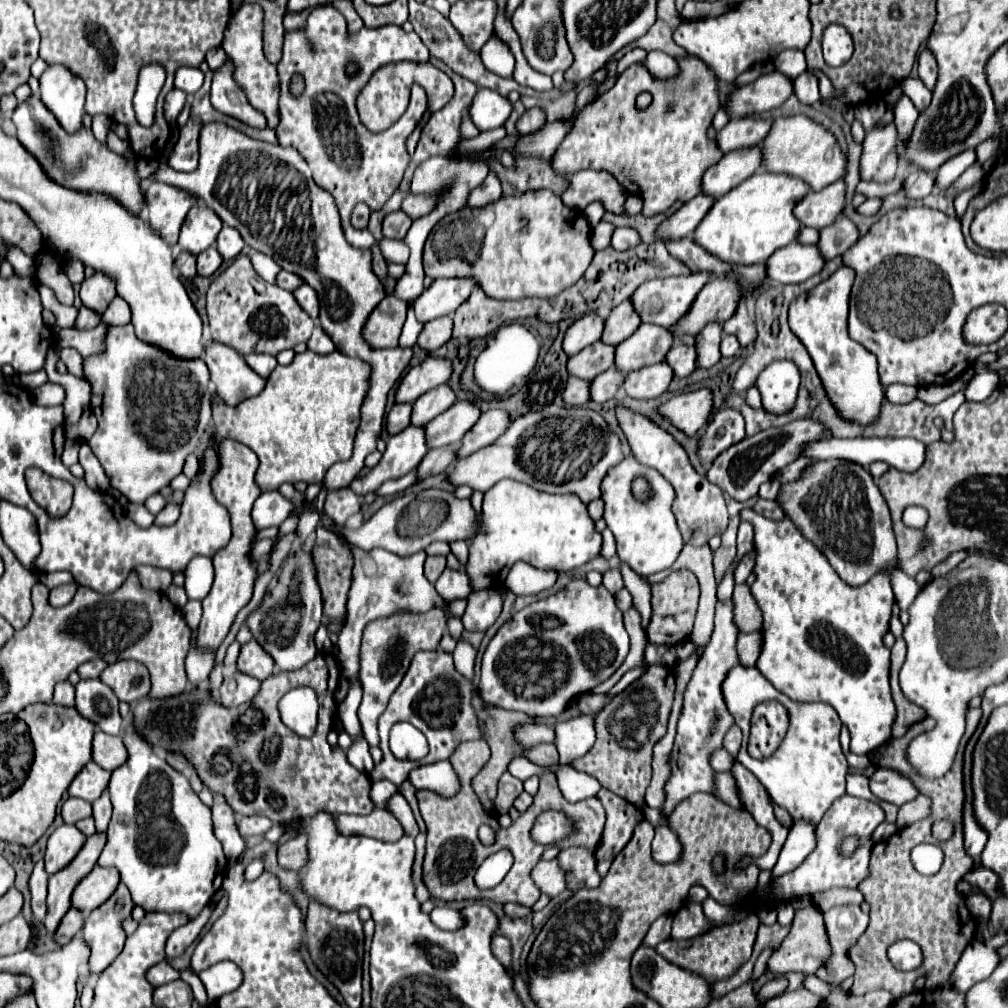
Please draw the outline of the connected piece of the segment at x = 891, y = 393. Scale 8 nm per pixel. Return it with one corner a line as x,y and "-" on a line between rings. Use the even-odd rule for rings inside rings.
890,384
886,388
884,396
892,404
908,404
916,398
916,388
914,386
904,386
904,384

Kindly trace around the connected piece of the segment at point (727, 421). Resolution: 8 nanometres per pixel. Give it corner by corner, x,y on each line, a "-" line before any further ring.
734,408
720,410
704,436
698,442
698,454
702,460
714,460
718,454
728,450
732,444
744,438
744,418

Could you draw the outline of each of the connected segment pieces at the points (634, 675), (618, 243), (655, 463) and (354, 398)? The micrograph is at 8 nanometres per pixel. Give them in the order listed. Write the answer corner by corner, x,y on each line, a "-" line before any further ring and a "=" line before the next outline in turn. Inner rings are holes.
642,664
640,666
636,666
636,668
630,668
622,678
620,678
620,682
608,692
608,700
612,700
616,694
620,694
626,686
630,686
634,680
638,680
642,676
=
616,228
612,236
612,248
616,250
628,250
640,244
640,234
634,228
=
622,406
616,408
616,416
630,442
630,448
636,460
644,466
656,468
674,486
676,500
672,504
672,512
674,512
674,518
678,520
678,528
684,536
684,542
692,546
702,546
702,544
708,544
708,540
714,534
722,534
724,528
728,526
728,512
726,512
722,490
716,484
708,482
704,476
700,476
692,468
686,450
668,432
658,428
646,416
634,414
632,410
626,410
=
306,350
302,354
296,354
292,364
278,366
270,374
266,388
258,396
248,398
238,406
216,406
212,410
216,432
222,438
246,444
258,454
260,468
256,472
256,484
264,492
276,490
284,482
294,484
298,480
304,480
306,484
320,484
332,464
348,460
352,456
352,446
360,424
360,408
370,388
370,372
369,364
358,358
350,358
338,350
324,356

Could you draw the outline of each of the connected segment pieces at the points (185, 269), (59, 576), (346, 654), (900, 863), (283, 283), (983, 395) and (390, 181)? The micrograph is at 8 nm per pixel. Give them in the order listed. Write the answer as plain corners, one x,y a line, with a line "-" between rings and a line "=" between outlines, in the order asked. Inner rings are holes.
180,252
176,258
176,268
184,278
194,278
196,276
196,256
190,252
=
52,572
52,574
42,574
40,582
46,584
48,588
56,588
60,584
70,584
74,580
72,580
72,576
68,576
68,572
=
352,546
354,552
354,570
352,570
352,586
348,594
348,622
340,630
338,636
338,664
342,676
356,676
360,672
360,648
358,640
362,638
362,630
368,622
376,618
386,618
398,610
410,612
428,612
430,608
444,608
448,602
440,598
434,586
424,576
424,563
427,558
425,551
420,551
406,558
392,556
392,552
384,552
382,548
374,548
370,552
362,552
=
974,708
968,714
968,730
966,730
966,736
962,740
960,760
942,778
928,780
924,776
922,778
916,776
912,764
908,764
908,758
906,758
906,748
912,742
912,738
920,736
920,732
930,730
934,726
932,718
918,722
902,738
898,738
898,740
892,738
888,744
884,744
874,754
870,754
870,760
874,764
884,766
884,768
894,768
894,770
900,770
904,776
910,776
914,780
914,784
918,786
918,790
932,798
932,816
922,820
922,822
916,822
908,828
898,830
886,842
876,842
876,846
872,850
870,878
866,878
858,886
858,890
864,894
864,900
872,908
870,908
870,924
868,924
866,932
860,936
860,940
854,944
856,972
854,972
854,984
850,988
850,994
854,994
854,996
862,996
870,990
884,988
884,990
890,990
894,996
900,998
900,992
904,992
904,996
908,992
912,992
914,980
922,974
926,974
926,988
940,988
950,978
956,962
960,960
960,956
964,952
964,948
974,938
976,924
970,920
970,916
966,916
966,934
962,930
962,918
964,918
964,912
968,906
966,906
964,896
956,890
956,884
974,864
974,858
964,852
964,836
962,836
962,808
964,808
964,798
966,798
964,796
964,774
962,774
964,760
962,760
962,754
964,754
964,746
970,738
968,734
972,734
978,726
978,720
980,720
978,712
980,712
980,708
-
936,818
950,818
956,824
956,834
952,836
952,840
938,842
932,836
930,828
932,828
932,822
-
922,842
938,844
944,850
944,864
940,868
940,874
936,874
936,876
918,874
910,862
912,848
922,844
-
904,938
916,942
922,948
924,960
922,960
922,966
918,970
912,970
912,972
896,970
894,964
890,964
890,960
886,956
888,946
894,944
896,940
904,940
=
284,270
284,274
282,274
282,272
278,274
278,280
276,280
276,284
278,284
280,288
286,288
286,290
294,292
296,288
304,286
304,280
300,280
300,276
294,276
292,272
286,272
286,270
=
986,364
974,366
974,376
964,388
964,396
968,402
982,402
986,400
1000,384
1000,376
994,370
988,370
=
332,6
316,8
308,16
306,26
302,30
290,30
284,36
284,52
282,52
282,60
278,62
278,76
280,76
280,84
282,84
282,88
280,88
280,124
276,128
278,142
280,142
280,146
296,148
306,158
306,162
312,170
314,182
334,196
338,212
342,216
342,228
344,228
346,240
356,248
370,248
376,244
376,240
366,228
358,230
350,224
352,208
358,202
364,202
370,206
370,210
378,210
398,190
400,180
402,180
404,170
410,160
410,154
406,150
406,138
410,136
410,132
416,128
418,120
426,112
426,92
420,84
414,84
412,94
410,94
410,106
406,108
402,118
384,132
370,132
358,118
358,110
356,110
358,92
362,92
362,88
366,86
370,76
384,64
404,62
404,60
428,62
428,58
430,58
428,48
422,44
422,40
418,38
416,32
404,32
400,26
384,26
384,28
376,28
376,30
362,28
362,30
350,34
346,28
344,16
-
352,58
360,64
360,72
354,78
348,78
344,74
344,66
-
296,74
300,74
306,82
306,88
300,96
292,96
292,92
290,92
290,82

